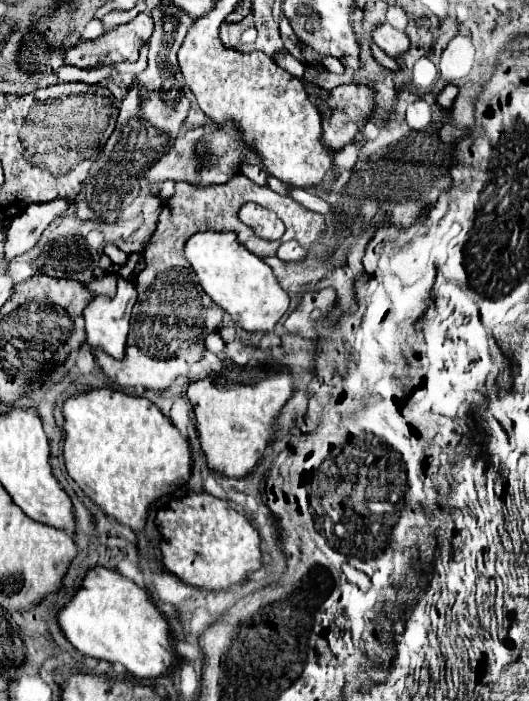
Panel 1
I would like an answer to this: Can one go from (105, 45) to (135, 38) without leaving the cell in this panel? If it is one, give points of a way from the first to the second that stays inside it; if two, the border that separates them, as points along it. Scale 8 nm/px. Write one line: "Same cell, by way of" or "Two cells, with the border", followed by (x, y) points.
Same cell, by way of (120, 40)

